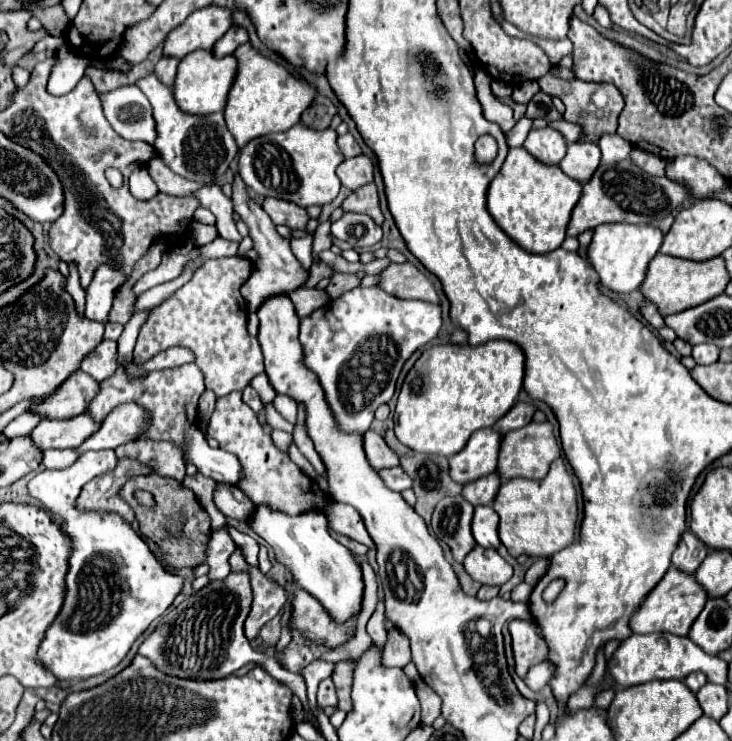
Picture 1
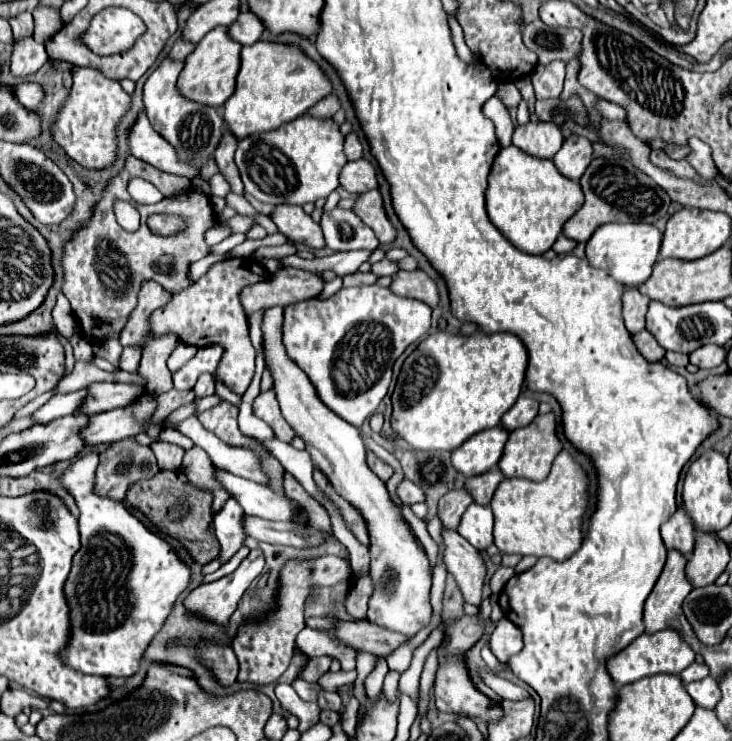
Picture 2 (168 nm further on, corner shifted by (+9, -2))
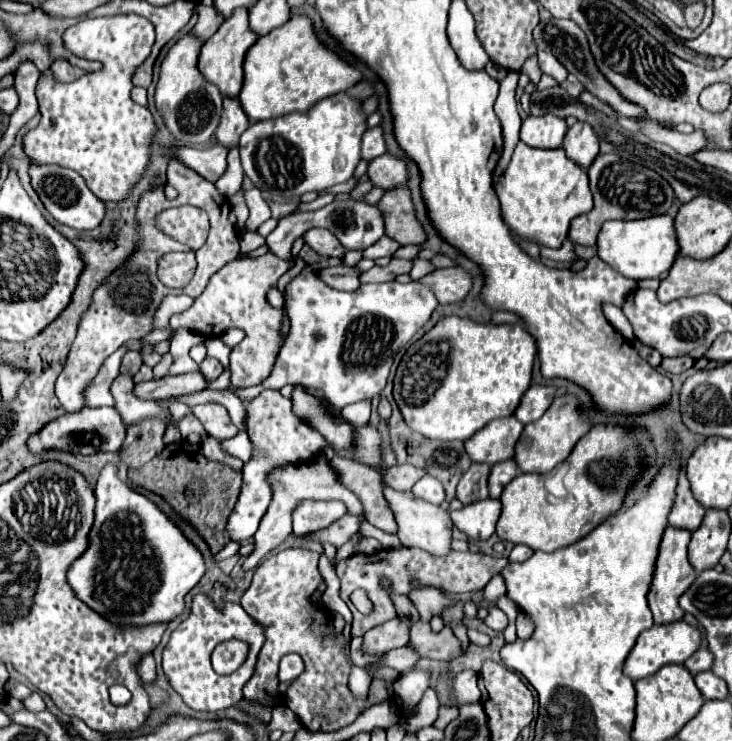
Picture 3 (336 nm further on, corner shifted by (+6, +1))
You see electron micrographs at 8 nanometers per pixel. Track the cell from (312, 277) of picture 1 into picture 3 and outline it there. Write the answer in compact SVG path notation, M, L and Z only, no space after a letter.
M382 236L378 242L374 242L372 246L368 246L362 254L364 254L364 258L376 260L376 258L380 258L380 256L392 256L396 248L400 248L398 242L394 242L394 240L388 238L388 236Z

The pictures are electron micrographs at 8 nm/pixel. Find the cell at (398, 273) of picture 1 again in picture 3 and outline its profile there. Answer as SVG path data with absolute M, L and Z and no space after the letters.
M442 268L420 278L420 284L428 286L440 304L452 304L468 294L472 278L462 268Z

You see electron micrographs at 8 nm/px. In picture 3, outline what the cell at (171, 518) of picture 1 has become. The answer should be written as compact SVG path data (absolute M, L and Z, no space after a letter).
M178 442L178 444L166 446L166 450L154 460L150 460L146 466L142 466L140 470L128 472L128 480L134 482L136 486L142 486L162 496L168 504L172 504L172 510L178 516L182 516L186 522L190 522L194 530L206 540L212 554L218 554L230 542L230 536L226 534L224 526L238 498L242 474L218 462L208 462L200 450L200 444Z

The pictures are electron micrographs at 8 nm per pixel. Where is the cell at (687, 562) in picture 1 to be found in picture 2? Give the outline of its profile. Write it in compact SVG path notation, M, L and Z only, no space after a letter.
M679 505L679 509L673 513L673 517L661 525L661 537L663 543L669 549L677 549L681 551L685 557L691 555L693 551L693 543L695 543L695 529L693 529L693 521L689 519L687 511L683 505Z

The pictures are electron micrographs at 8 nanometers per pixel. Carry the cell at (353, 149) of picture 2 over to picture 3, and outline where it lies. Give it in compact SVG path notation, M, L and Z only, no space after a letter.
M368 128L362 138L362 158L372 160L376 156L382 156L386 152L384 138L382 138L382 128Z

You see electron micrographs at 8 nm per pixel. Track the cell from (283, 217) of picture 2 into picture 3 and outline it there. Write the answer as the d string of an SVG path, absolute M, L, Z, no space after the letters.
M316 228L316 230L308 230L304 236L304 242L318 254L322 256L336 256L342 258L342 254L346 252L340 242L336 240L336 236L332 236L328 230L324 228Z

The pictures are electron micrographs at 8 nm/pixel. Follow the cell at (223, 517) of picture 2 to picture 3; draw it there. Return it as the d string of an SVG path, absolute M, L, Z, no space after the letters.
M264 390L254 400L246 404L248 412L248 436L254 442L254 456L252 460L242 468L242 488L238 494L238 502L232 508L232 514L228 516L228 534L234 542L244 542L254 536L258 530L258 524L262 516L266 514L266 508L272 498L272 490L266 482L266 474L274 466L286 466L286 464L300 464L308 462L318 456L320 448L326 446L326 440L312 430L308 424L304 424L300 418L292 412L292 402L284 398L278 390Z

